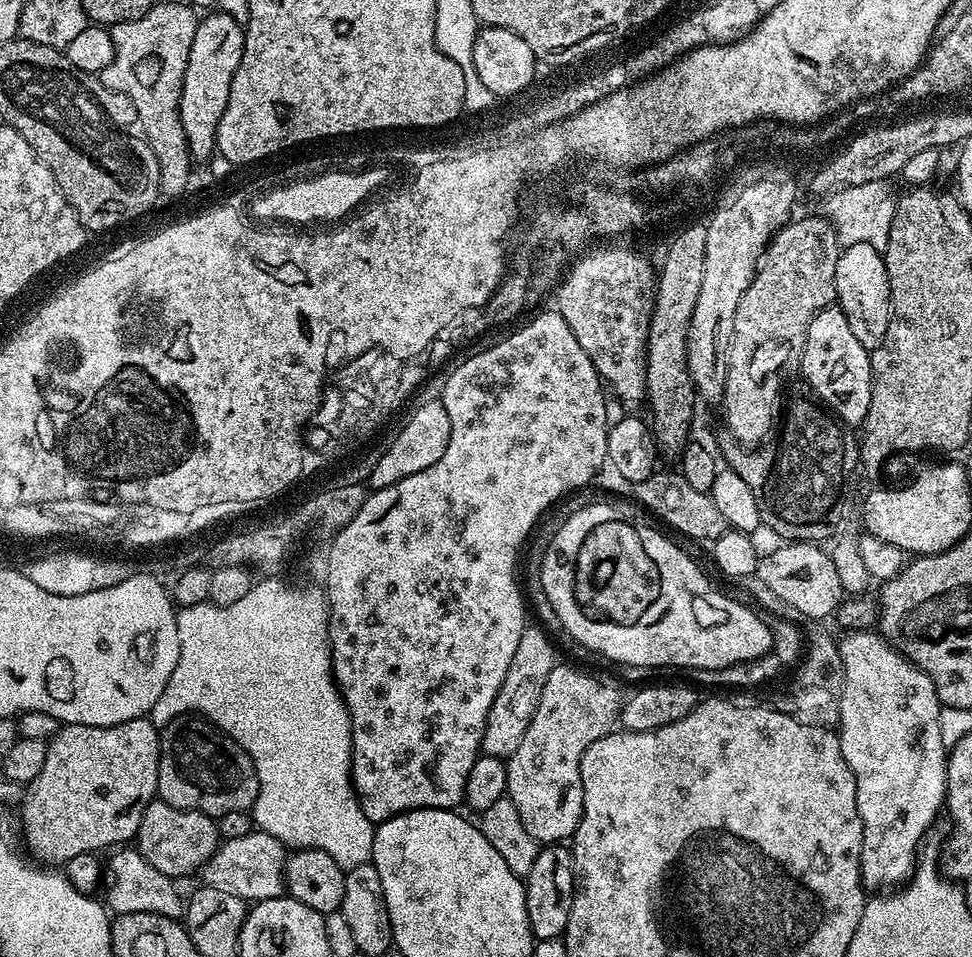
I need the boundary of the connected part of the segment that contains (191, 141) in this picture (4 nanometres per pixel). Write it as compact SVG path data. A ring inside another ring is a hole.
M221 10L209 11L208 17L201 19L194 30L194 42L190 42L190 58L186 62L186 74L182 82L182 98L180 99L180 117L182 128L186 130L188 149L192 151L193 161L200 162L208 155L216 152L216 131L218 122L222 122L222 114L226 110L226 102L230 98L230 82L234 82L234 70L238 70L238 62L242 62L244 49L245 25L235 20L230 14Z

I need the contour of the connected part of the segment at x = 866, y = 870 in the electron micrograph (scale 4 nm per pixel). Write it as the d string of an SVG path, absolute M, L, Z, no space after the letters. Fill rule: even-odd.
M848 630L839 637L838 640L840 654L842 658L842 674L844 675L844 685L842 686L840 702L840 718L838 723L838 735L842 754L854 774L856 783L856 809L862 818L862 854L860 855L860 881L865 889L880 888L876 890L892 890L903 885L911 877L918 859L918 853L925 843L924 835L928 832L928 827L936 820L936 815L941 815L946 804L948 795L948 752L942 742L942 734L938 730L938 714L941 710L941 702L938 694L934 690L934 682L918 666L914 666L896 648L892 647L879 631L876 630Z

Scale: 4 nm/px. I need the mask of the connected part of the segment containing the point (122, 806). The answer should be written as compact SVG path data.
M151 719L131 720L109 728L64 724L47 741L47 745L46 763L38 778L31 780L23 789L24 801L18 811L18 824L27 851L41 865L64 866L70 858L96 852L103 844L124 846L135 841L146 806L150 806L150 802L158 796L160 732L152 725Z

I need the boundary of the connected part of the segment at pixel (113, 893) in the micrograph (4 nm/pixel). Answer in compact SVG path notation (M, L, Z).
M124 846L113 854L102 868L102 892L107 907L116 916L122 914L158 914L171 920L180 920L186 907L185 897L180 897L176 889L177 881L171 876L162 874L162 870L154 870L146 858L142 858L139 850L132 846Z

